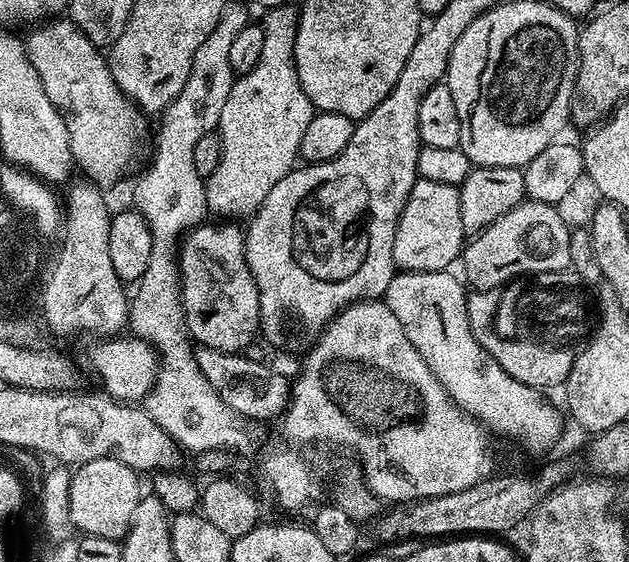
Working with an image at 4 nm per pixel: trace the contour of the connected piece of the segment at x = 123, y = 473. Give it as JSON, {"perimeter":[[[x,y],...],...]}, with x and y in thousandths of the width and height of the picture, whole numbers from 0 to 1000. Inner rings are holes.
{"perimeter":[[[145,817],[121,829],[113,863],[113,931],[118,943],[157,959],[192,963],[215,923],[215,902],[227,883],[226,851],[189,817]],[[130,941],[130,943],[129,943]]]}

